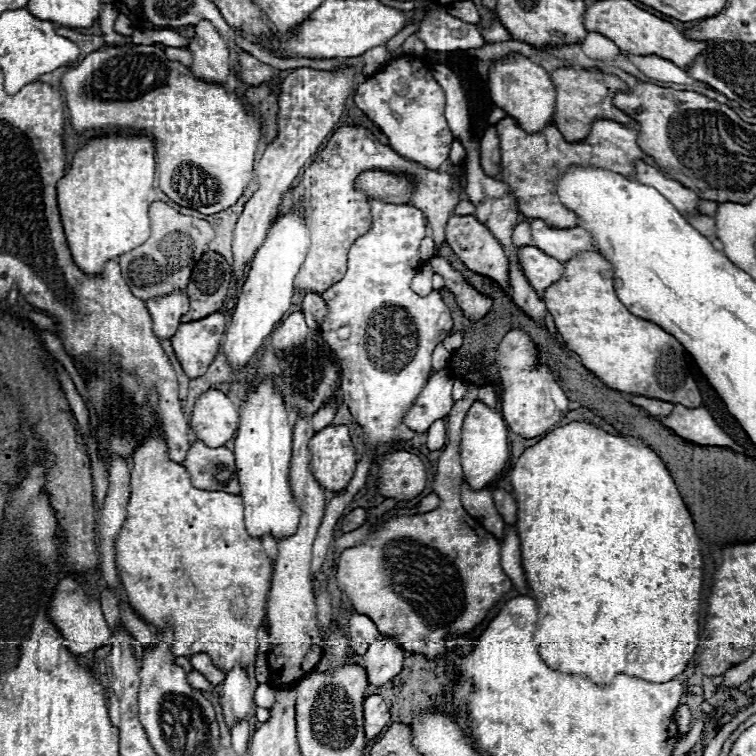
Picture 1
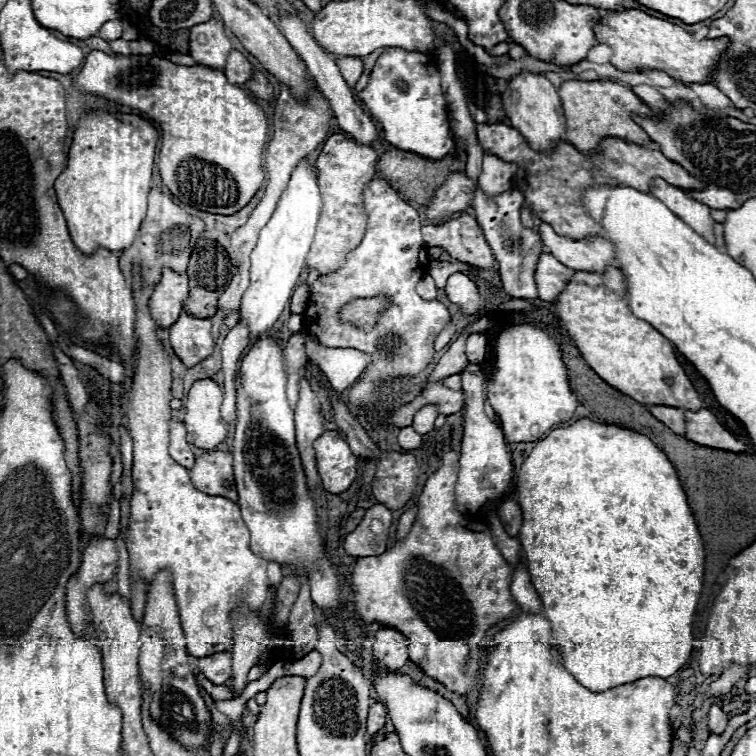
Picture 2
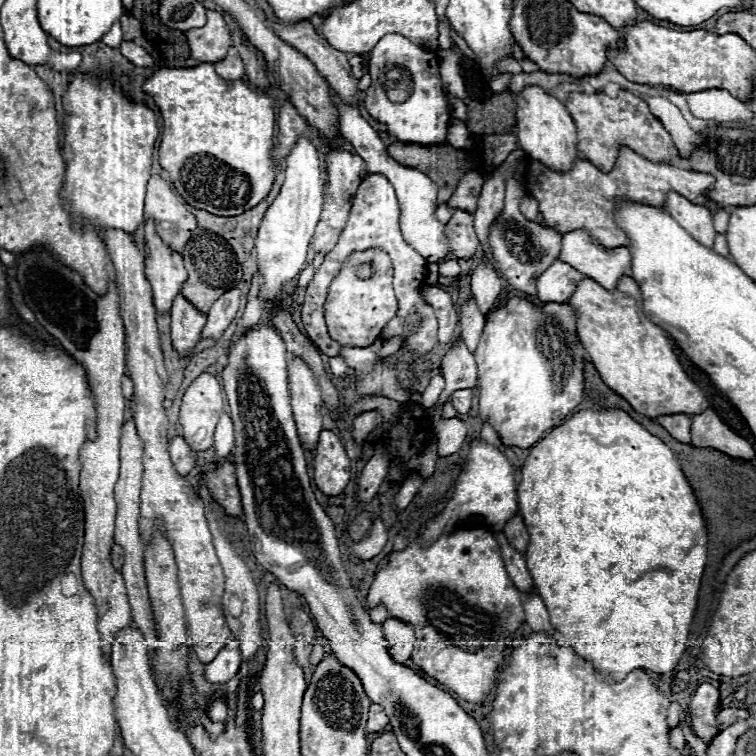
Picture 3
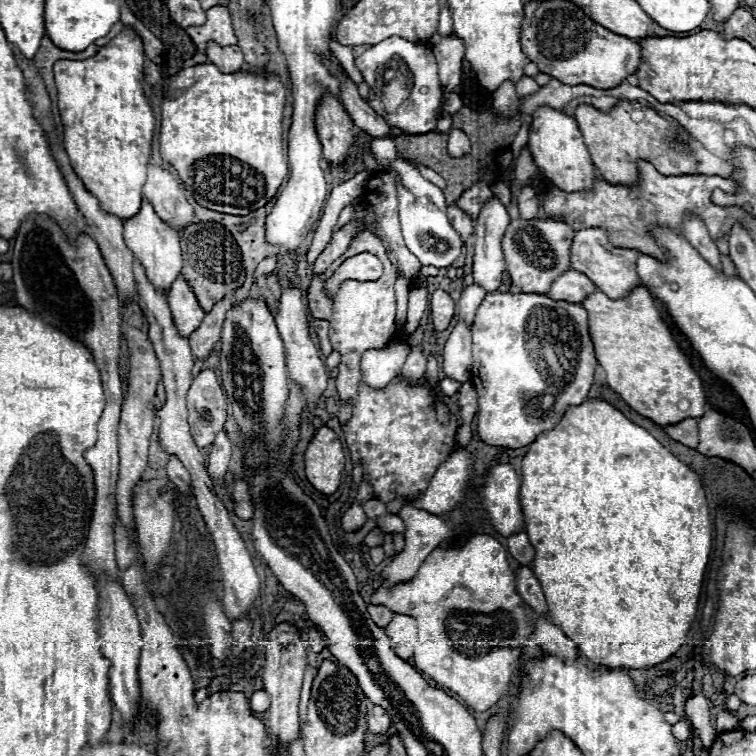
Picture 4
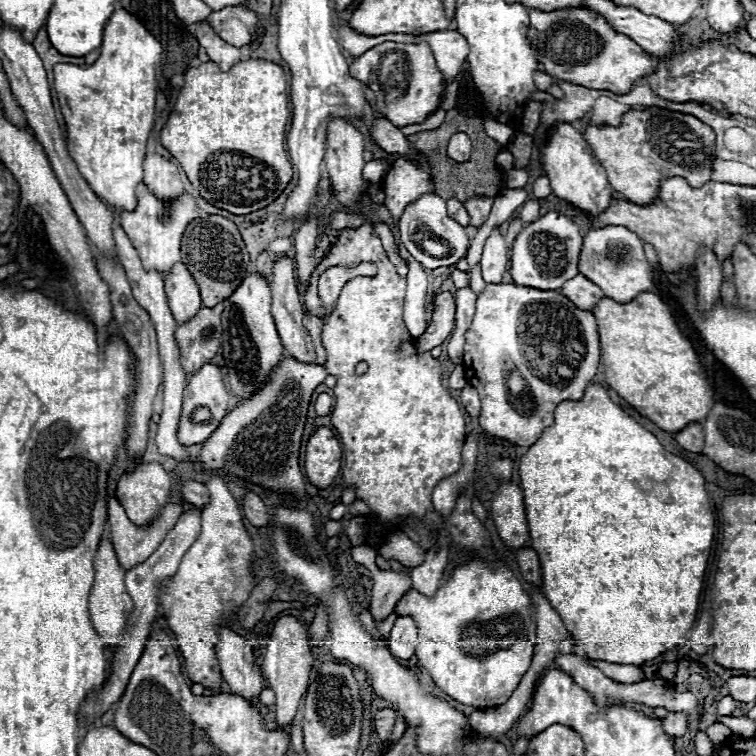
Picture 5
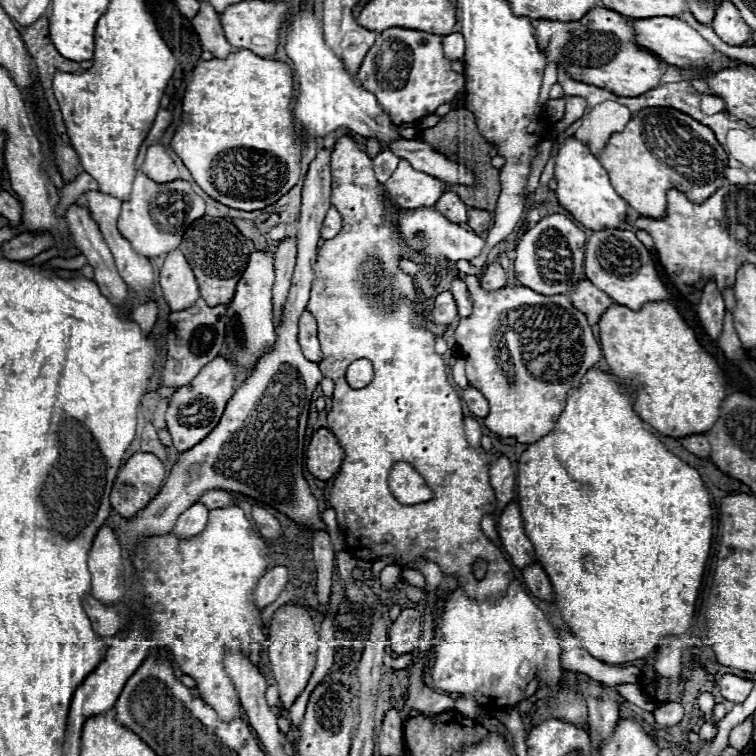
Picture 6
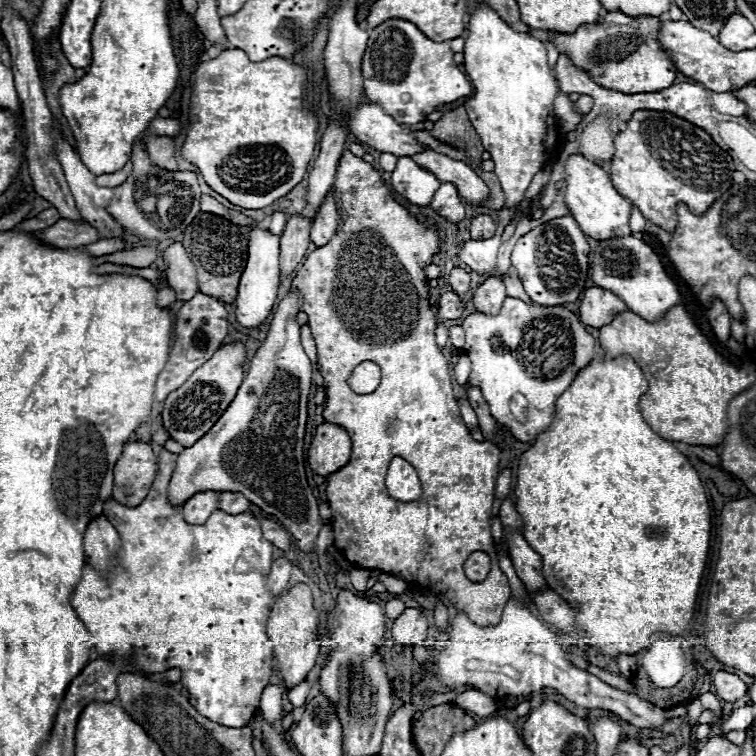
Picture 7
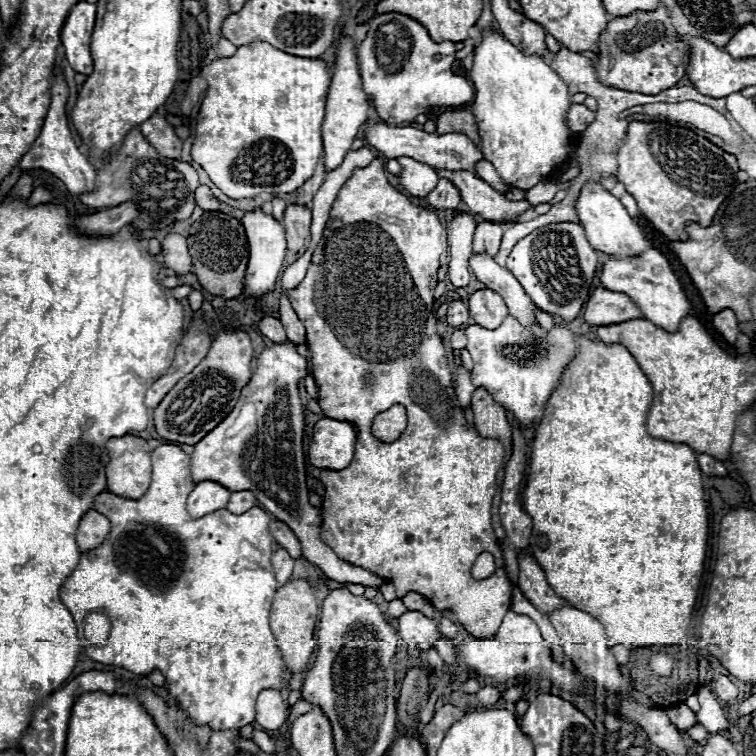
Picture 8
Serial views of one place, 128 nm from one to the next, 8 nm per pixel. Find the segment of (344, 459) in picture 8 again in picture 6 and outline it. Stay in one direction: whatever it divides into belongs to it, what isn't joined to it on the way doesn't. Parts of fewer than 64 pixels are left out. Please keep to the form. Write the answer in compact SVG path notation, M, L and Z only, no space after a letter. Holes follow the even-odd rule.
M320 428L312 434L306 450L306 468L312 476L316 476L318 480L330 480L340 470L342 458L344 450L328 428Z

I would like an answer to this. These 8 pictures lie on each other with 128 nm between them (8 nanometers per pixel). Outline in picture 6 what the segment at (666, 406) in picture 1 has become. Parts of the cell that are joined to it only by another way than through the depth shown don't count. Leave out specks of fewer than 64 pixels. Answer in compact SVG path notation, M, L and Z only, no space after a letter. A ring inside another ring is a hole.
M704 434L684 436L684 438L680 438L680 444L682 444L688 452L692 452L692 454L696 454L696 456L700 456L700 458L708 458L708 456L710 456L710 444L706 442L706 436L704 436Z

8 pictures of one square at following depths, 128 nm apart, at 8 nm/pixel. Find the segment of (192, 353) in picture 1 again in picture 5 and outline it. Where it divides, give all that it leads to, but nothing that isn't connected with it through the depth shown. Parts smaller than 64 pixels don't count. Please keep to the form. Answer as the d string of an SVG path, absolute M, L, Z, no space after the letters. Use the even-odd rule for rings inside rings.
M182 262L174 264L172 272L164 276L164 288L178 324L186 324L202 308L198 286Z

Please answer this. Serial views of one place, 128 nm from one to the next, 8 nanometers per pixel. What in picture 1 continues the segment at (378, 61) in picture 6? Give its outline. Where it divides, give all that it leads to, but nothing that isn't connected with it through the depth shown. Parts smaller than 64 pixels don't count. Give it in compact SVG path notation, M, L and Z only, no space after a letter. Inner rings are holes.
M410 56L390 60L378 74L370 76L356 88L354 102L388 136L390 146L400 156L432 170L440 168L440 164L448 160L454 136L444 118L446 100L424 60Z

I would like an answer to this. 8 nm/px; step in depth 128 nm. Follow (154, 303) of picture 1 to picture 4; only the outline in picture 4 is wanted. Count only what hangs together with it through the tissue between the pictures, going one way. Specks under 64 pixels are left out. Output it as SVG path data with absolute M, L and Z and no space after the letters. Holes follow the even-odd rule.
M144 200L140 212L130 218L124 220L124 240L126 246L134 252L134 256L140 260L140 264L146 270L148 280L152 282L154 288L158 288L160 292L168 292L168 288L172 286L172 282L176 280L176 276L182 270L182 250L180 250L180 234L176 230L172 230L166 222L162 222L154 208Z

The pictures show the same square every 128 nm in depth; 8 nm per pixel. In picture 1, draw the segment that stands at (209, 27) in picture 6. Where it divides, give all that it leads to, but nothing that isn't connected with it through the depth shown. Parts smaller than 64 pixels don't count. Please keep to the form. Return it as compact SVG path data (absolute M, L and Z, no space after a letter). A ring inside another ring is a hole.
M240 52L238 78L244 80L244 84L248 84L248 86L260 86L260 84L266 84L266 82L276 82L280 76L282 76L280 70L276 70L274 66L256 60L248 52Z

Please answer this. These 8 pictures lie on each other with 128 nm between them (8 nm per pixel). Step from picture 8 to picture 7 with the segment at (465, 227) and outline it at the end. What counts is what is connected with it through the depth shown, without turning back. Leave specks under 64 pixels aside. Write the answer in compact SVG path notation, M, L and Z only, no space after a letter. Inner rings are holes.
M454 268L450 272L450 286L464 300L466 298L466 292L470 290L470 274L466 274L464 270L456 270Z

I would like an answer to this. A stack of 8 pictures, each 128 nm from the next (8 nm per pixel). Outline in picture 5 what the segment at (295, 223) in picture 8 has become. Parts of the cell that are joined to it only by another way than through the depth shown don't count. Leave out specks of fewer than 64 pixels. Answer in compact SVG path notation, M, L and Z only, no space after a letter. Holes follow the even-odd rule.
M290 258L276 260L274 270L272 270L270 288L272 288L272 316L276 320L276 328L278 328L278 334L282 338L282 344L286 348L286 354L298 362L316 364L314 344L312 344L312 338L308 336L308 330L304 328L304 322L302 322L304 320L304 304L300 300L300 292L298 292L296 278L294 278L294 262Z

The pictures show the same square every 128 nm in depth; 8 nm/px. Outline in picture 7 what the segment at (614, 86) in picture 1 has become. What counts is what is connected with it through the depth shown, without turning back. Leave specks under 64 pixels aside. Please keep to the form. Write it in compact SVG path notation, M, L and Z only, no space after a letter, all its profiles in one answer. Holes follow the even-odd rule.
M636 110L632 118L628 120L626 130L618 132L614 136L614 156L608 162L608 172L612 176L614 188L628 198L652 224L674 230L678 224L676 204L684 202L694 214L704 214L716 198L720 198L730 186L732 186L732 172L734 162L726 150L722 150L708 132L702 128L696 128L692 122L670 114L670 112L658 112L658 110Z

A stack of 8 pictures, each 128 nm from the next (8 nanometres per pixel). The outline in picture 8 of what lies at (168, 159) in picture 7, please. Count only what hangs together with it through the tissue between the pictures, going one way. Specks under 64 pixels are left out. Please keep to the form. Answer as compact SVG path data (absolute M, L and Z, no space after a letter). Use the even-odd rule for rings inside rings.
M160 112L152 114L146 122L142 122L140 132L156 148L156 152L160 152L160 156L168 156L172 160L180 158L182 140L174 134L174 128L166 122Z

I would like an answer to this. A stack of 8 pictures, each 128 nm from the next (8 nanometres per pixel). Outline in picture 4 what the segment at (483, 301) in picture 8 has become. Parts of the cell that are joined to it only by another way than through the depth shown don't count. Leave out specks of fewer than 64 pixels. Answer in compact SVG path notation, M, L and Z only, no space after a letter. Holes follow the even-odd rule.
M498 198L484 204L476 220L476 254L472 266L474 284L482 286L486 292L496 292L502 284L504 274L504 254L500 240L506 232L510 216Z

